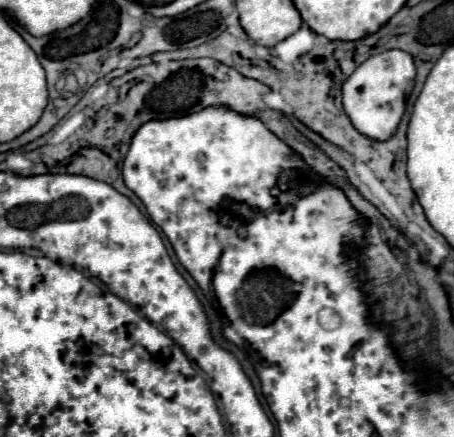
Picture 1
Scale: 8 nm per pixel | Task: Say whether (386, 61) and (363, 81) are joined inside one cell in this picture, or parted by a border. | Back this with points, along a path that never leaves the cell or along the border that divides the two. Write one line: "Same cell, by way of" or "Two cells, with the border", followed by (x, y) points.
Same cell, by way of (371, 68)

